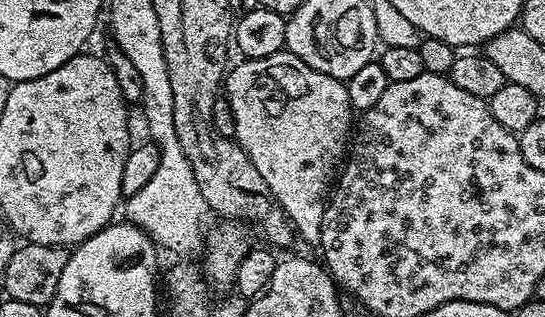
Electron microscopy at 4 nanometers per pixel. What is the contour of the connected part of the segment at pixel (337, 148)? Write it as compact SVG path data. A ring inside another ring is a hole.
M284 50L275 56L240 61L239 65L226 73L223 90L225 100L235 116L235 140L251 157L255 170L263 177L269 193L290 218L300 241L302 238L313 247L320 245L328 192L344 163L353 128L351 118L355 116L345 82L311 68L305 61Z

